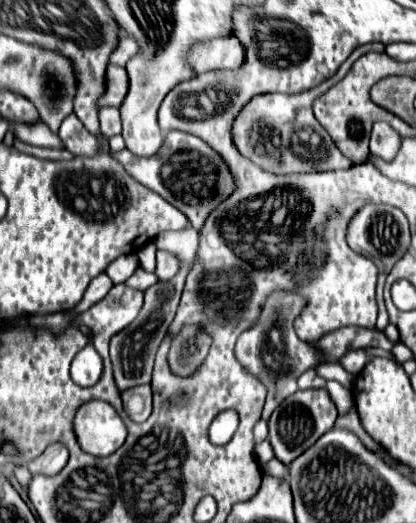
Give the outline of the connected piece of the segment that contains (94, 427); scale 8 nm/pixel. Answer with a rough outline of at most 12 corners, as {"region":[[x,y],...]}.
{"region":[[91,400],[75,416],[85,452],[111,456],[127,428],[111,404]]}

